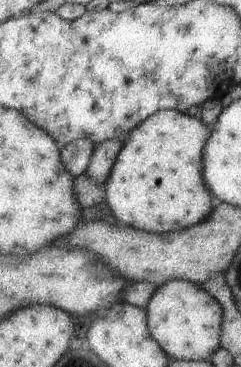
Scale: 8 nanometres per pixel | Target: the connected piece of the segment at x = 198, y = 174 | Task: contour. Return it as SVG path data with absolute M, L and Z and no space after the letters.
M172 109L152 114L130 131L106 182L105 203L110 206L115 221L124 222L141 231L160 234L180 232L208 220L216 202L215 197L208 192L202 176L204 146L210 134L211 131L202 120Z

